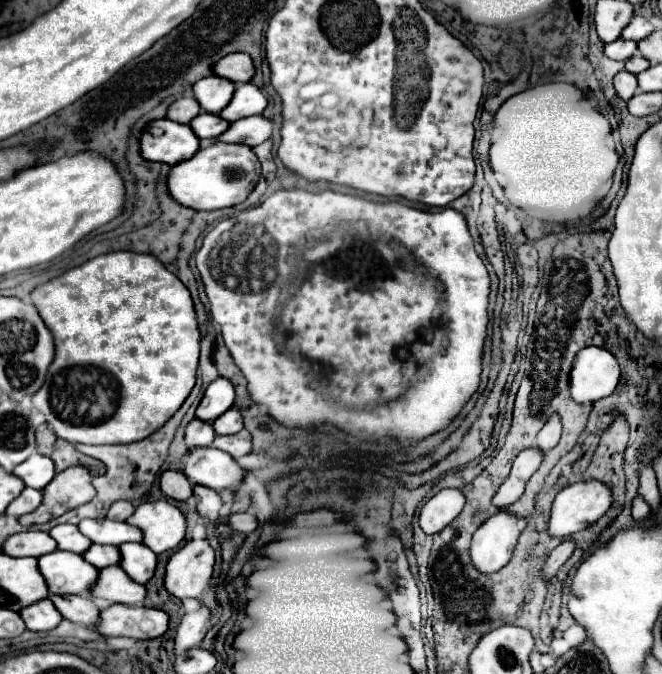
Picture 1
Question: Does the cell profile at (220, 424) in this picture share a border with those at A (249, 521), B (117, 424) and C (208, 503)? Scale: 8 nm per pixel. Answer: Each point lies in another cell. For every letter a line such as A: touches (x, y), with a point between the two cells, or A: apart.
A: apart
B: apart
C: apart

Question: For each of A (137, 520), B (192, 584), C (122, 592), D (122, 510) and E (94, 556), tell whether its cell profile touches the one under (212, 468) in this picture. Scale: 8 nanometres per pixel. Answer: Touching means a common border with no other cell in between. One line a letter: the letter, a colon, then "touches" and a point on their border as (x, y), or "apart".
A: apart
B: apart
C: apart
D: apart
E: apart

